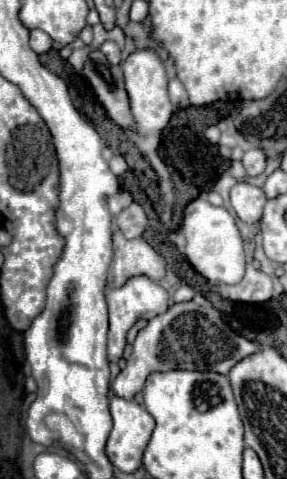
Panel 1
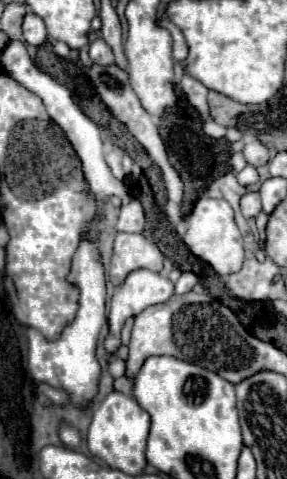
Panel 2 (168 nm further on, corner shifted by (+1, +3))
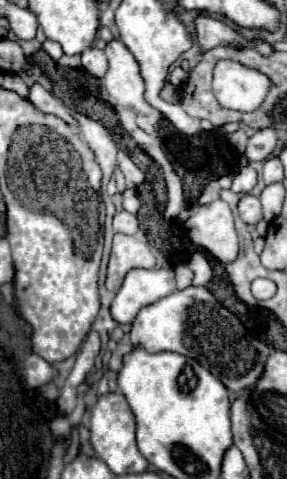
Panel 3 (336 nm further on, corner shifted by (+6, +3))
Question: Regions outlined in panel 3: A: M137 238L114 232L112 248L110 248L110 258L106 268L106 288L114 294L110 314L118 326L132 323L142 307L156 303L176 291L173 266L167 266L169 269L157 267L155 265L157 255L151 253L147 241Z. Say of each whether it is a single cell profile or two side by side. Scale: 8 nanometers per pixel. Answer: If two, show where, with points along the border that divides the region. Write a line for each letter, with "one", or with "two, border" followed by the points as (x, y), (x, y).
A: two, border (156, 267), (132, 268), (124, 276), (115, 294)

